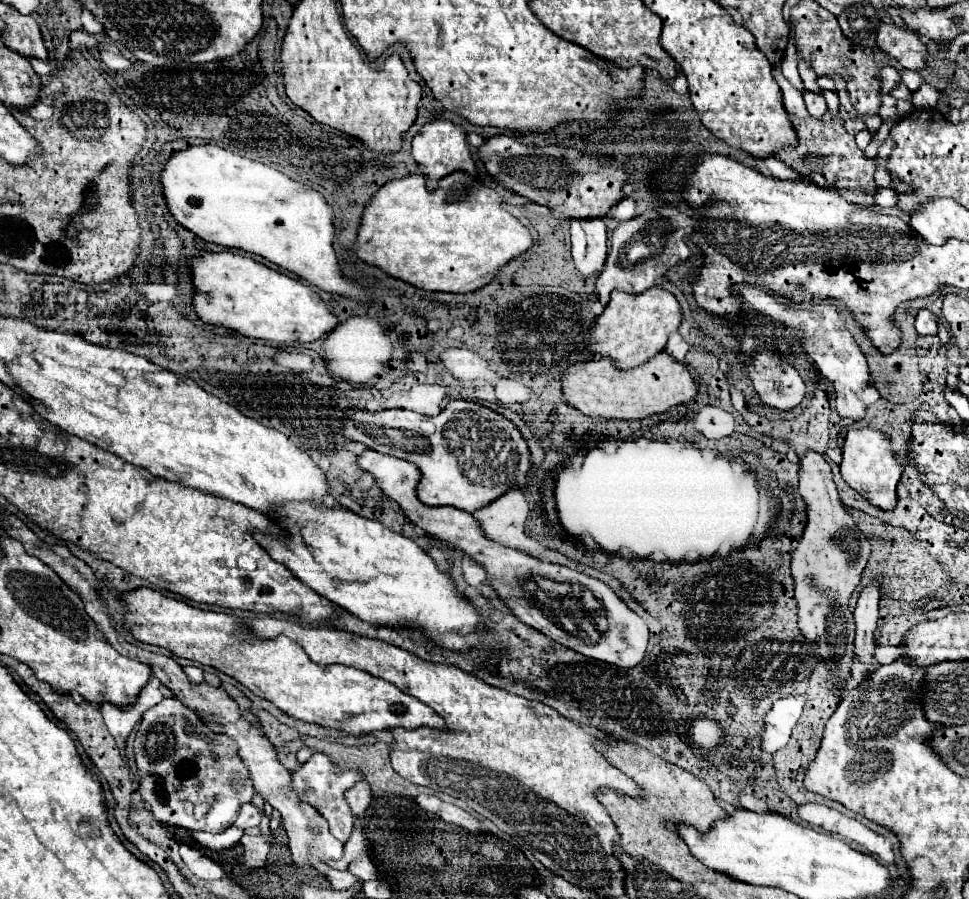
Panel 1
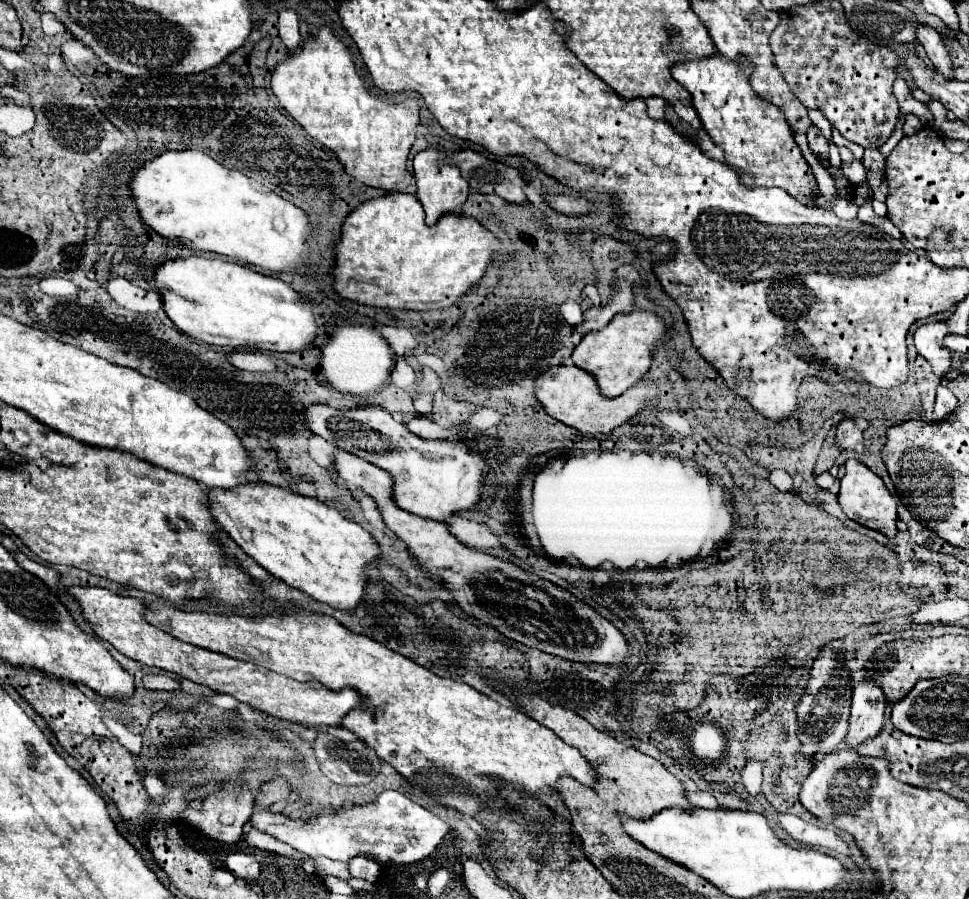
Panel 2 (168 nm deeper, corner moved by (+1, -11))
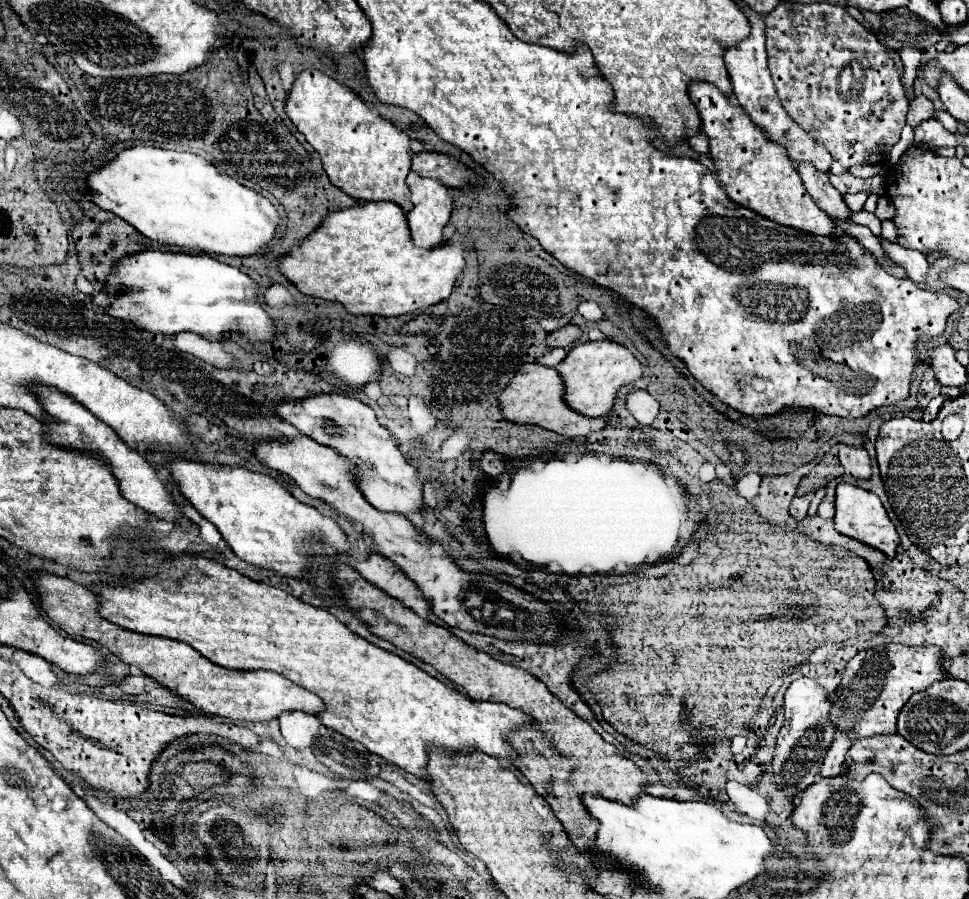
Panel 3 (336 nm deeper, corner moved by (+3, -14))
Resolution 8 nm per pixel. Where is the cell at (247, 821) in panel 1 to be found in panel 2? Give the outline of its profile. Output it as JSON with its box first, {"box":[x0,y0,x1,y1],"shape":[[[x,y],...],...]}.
{"box":[250,791,452,865],"shape":[[[384,791],[378,795],[378,799],[374,803],[370,803],[366,807],[354,807],[348,811],[338,811],[338,813],[330,813],[326,817],[308,819],[308,821],[290,821],[288,817],[284,817],[280,813],[258,811],[250,819],[250,827],[258,829],[262,833],[268,833],[282,843],[292,845],[294,849],[298,849],[310,857],[328,857],[334,861],[350,861],[352,857],[356,857],[360,853],[368,853],[368,855],[376,857],[382,865],[388,865],[388,863],[404,863],[406,865],[406,863],[414,863],[414,861],[428,857],[440,845],[444,835],[450,833],[450,829],[452,829],[448,821],[440,819],[438,815],[434,815],[426,807],[418,805],[414,799],[410,799],[406,793],[400,793],[400,791]]]}

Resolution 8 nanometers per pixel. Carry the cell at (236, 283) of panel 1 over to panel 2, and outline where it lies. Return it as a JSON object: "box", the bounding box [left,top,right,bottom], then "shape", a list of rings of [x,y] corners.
{"box":[156,255,318,351],"shape":[[[200,255],[166,261],[156,269],[156,283],[172,323],[182,333],[214,347],[304,351],[318,335],[312,305],[288,283],[232,261]]]}

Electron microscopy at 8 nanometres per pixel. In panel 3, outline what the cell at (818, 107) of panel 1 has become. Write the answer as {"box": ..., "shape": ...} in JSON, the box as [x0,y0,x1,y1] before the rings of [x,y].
{"box":[798,164,850,222],"shape":[[[802,164],[798,166],[798,174],[808,190],[808,194],[814,198],[814,202],[832,218],[832,220],[842,220],[842,222],[850,222],[850,208],[846,206],[842,194],[830,184],[826,172],[818,172],[814,170],[814,166],[810,164]]]}

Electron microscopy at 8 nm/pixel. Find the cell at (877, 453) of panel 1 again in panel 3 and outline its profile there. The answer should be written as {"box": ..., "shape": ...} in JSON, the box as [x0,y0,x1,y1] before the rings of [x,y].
{"box":[834,484,900,558],"shape":[[[838,484],[836,488],[836,516],[834,516],[834,528],[836,532],[850,536],[870,548],[878,548],[886,554],[886,558],[896,556],[896,548],[900,544],[900,538],[896,534],[894,524],[890,522],[880,498],[868,490],[850,486],[850,484]]]}

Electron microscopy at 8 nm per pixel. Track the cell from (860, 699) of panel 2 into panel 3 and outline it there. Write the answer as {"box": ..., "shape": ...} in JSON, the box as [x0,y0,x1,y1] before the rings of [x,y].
{"box":[820,736,854,778],"shape":[[[840,736],[840,738],[836,738],[836,740],[832,742],[830,750],[826,752],[826,756],[824,756],[824,760],[822,760],[822,770],[820,770],[820,776],[822,776],[822,778],[834,778],[834,776],[840,774],[842,762],[844,762],[846,752],[850,750],[850,744],[852,744],[852,742],[854,742],[854,740],[850,740],[848,736]]]}

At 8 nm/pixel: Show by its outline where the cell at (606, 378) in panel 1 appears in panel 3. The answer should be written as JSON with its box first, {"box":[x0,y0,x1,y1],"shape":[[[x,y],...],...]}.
{"box":[498,364,606,436],"shape":[[[522,364],[520,370],[514,374],[510,384],[500,392],[498,404],[502,418],[514,424],[536,424],[544,430],[556,432],[560,436],[586,436],[590,432],[598,432],[606,426],[604,418],[586,418],[566,406],[562,400],[564,394],[564,384],[556,368],[548,368],[542,364]]]}

